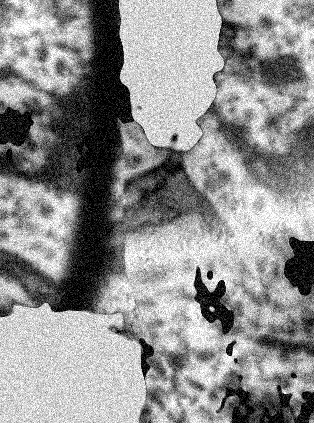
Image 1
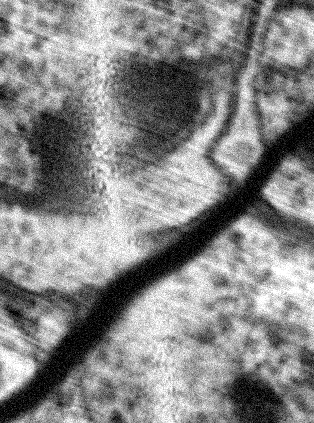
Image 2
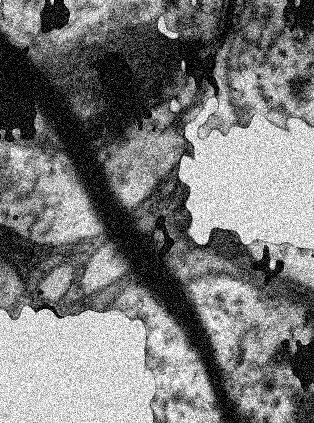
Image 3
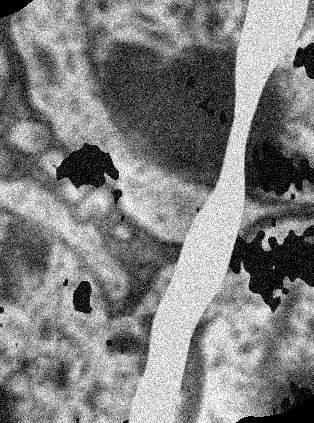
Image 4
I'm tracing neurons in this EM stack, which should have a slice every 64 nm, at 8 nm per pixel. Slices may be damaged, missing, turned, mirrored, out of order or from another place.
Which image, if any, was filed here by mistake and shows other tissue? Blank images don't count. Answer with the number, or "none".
none

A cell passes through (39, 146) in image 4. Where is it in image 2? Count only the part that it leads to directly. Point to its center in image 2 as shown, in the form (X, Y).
(51, 330)

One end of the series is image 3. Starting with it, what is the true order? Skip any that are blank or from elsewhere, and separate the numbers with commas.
3, 2, 1, 4

